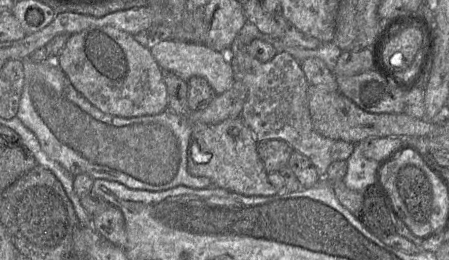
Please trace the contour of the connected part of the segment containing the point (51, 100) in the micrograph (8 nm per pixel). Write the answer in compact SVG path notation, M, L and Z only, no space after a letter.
M22 60L24 83L16 117L38 139L48 157L59 163L74 177L86 174L93 180L104 179L125 185L130 189L165 191L177 186L205 189L213 185L206 177L191 175L187 170L187 150L191 138L191 124L187 116L167 108L156 115L122 118L105 114L88 102L71 85L54 60L34 62Z

